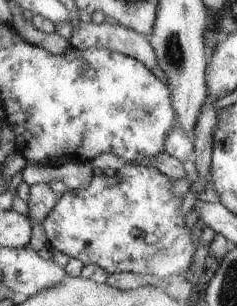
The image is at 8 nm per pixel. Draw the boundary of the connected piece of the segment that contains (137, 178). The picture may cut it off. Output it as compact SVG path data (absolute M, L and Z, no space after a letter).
M126 163L113 177L98 172L86 187L68 190L61 194L49 212L44 224L48 247L67 254L71 259L79 259L84 265L97 264L108 274L113 272L137 272L152 274L159 279L183 276L193 260L193 238L183 224L180 213L181 200L171 192L171 181L167 175L155 167Z

